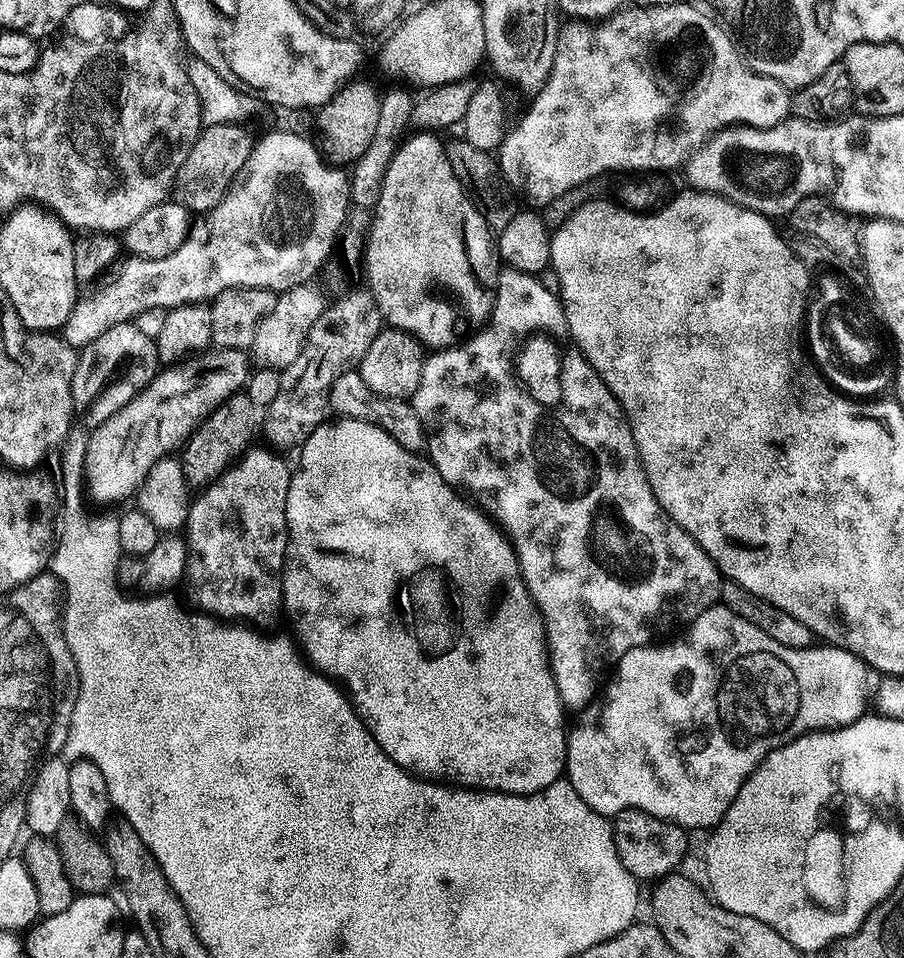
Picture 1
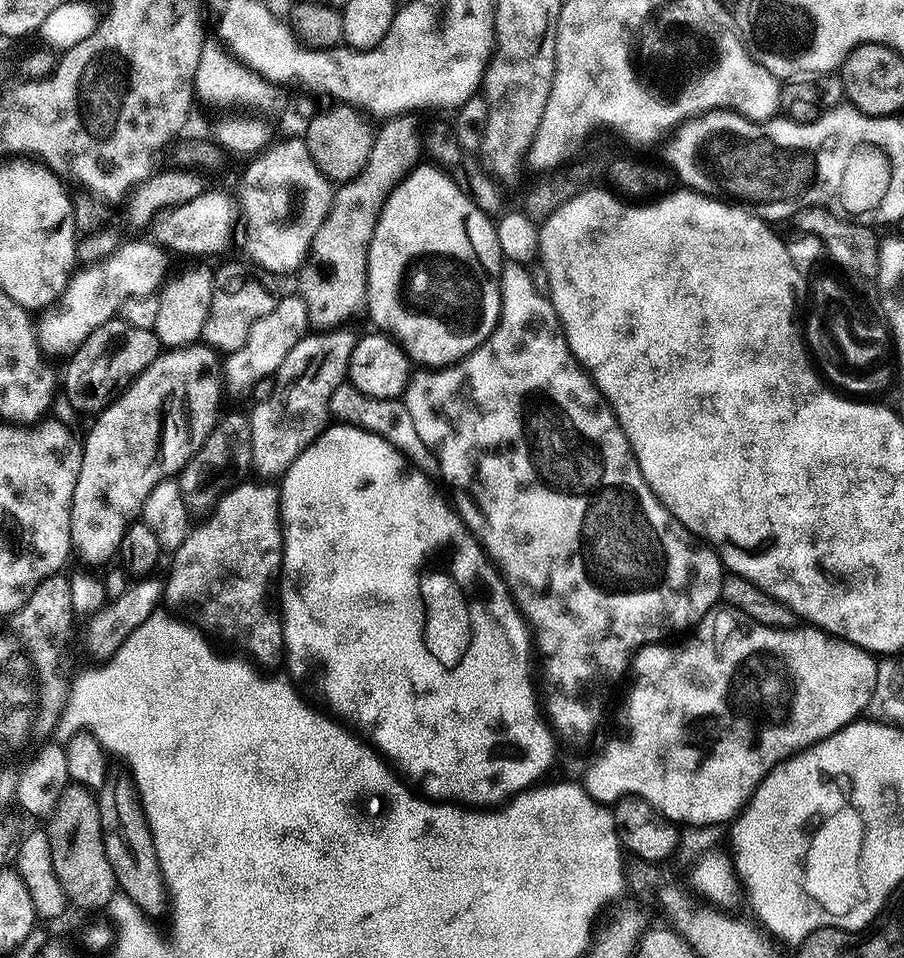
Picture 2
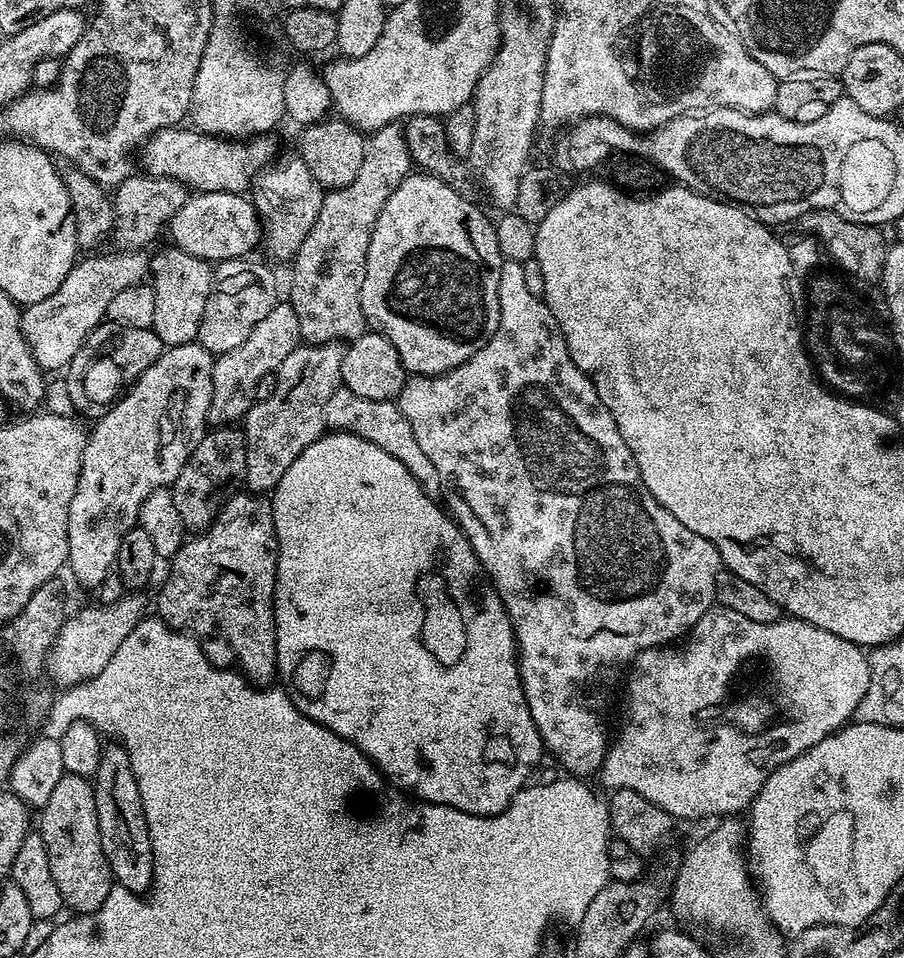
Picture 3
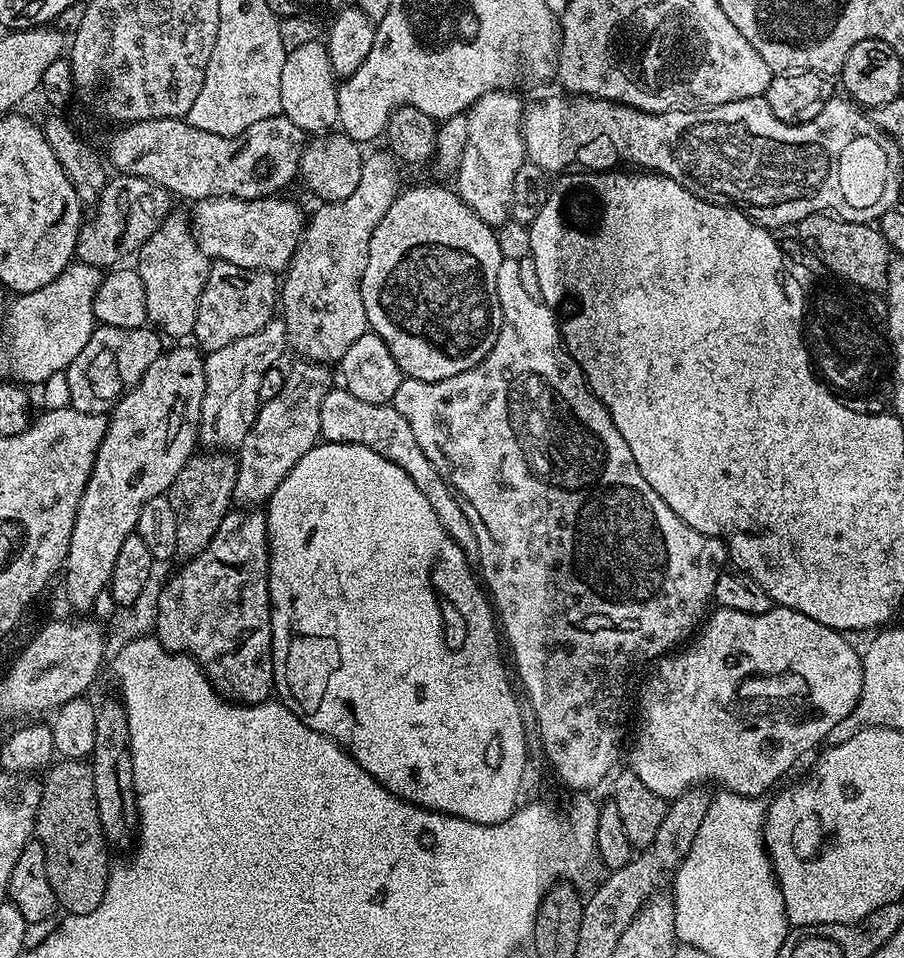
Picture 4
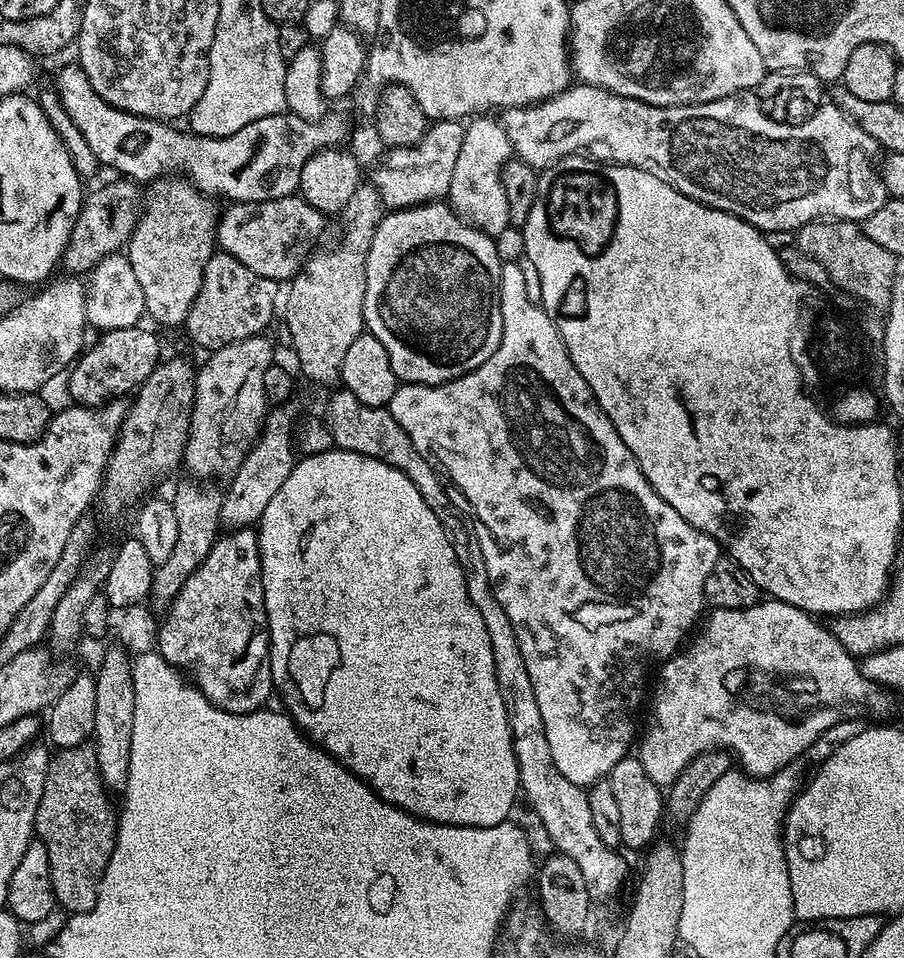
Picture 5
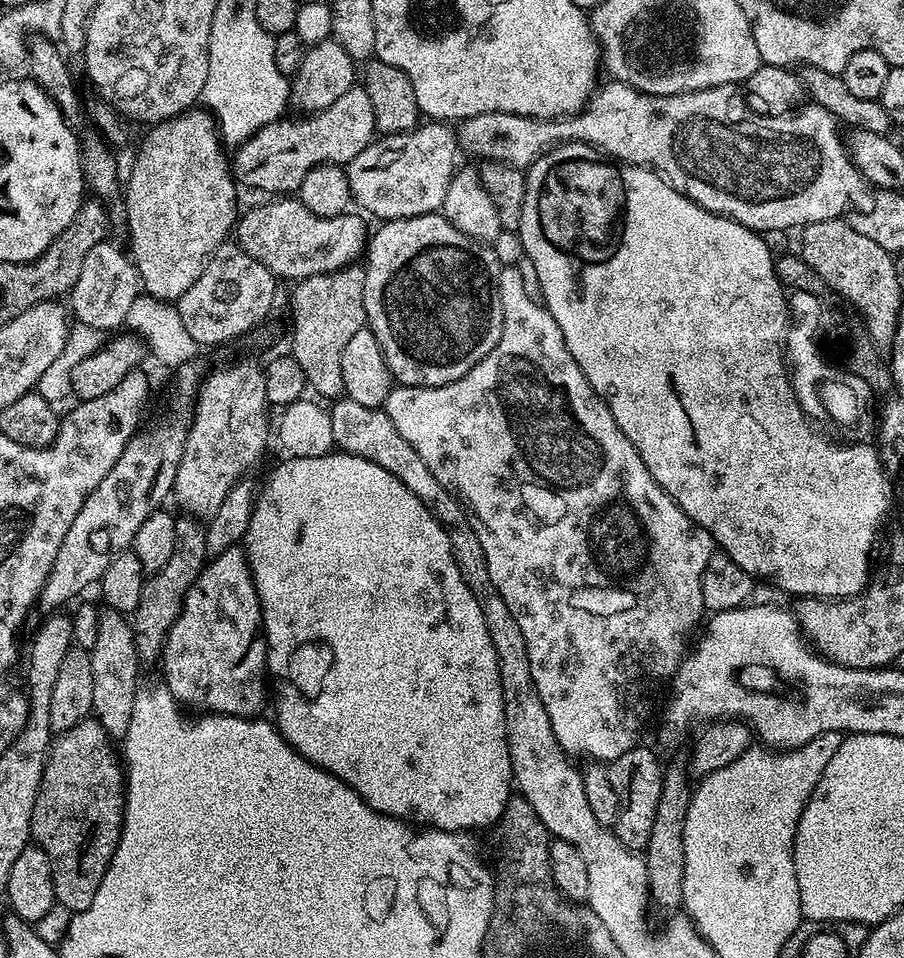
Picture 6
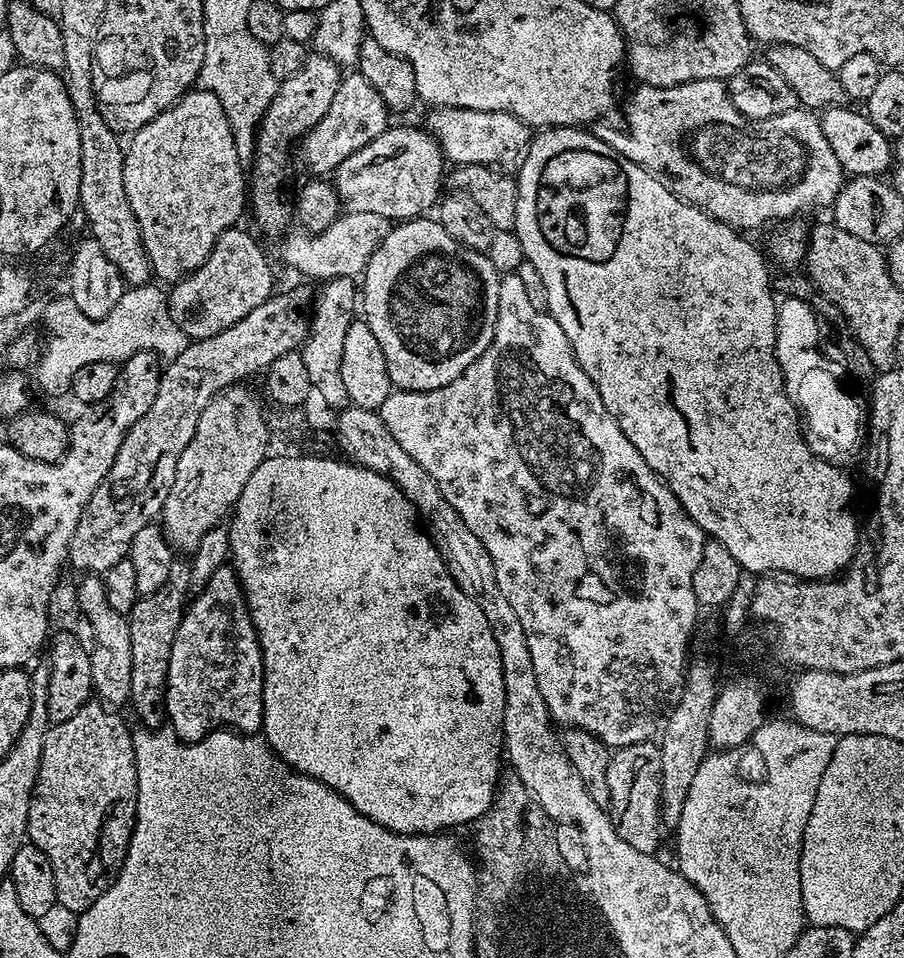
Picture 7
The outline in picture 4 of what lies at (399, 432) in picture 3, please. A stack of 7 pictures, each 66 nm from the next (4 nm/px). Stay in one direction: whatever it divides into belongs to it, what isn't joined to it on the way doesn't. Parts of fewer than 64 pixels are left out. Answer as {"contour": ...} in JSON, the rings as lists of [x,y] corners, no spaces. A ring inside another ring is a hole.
{"contour":[[[332,386],[322,400],[322,411],[318,414],[318,422],[320,435],[327,443],[366,446],[374,450],[374,454],[382,454],[382,458],[394,462],[394,466],[402,466],[402,470],[410,474],[410,482],[414,482],[414,486],[422,490],[426,502],[434,506],[434,514],[438,514],[442,526],[448,531],[448,535],[454,538],[454,542],[458,542],[458,546],[464,551],[469,562],[479,561],[477,525],[470,519],[465,505],[450,487],[445,473],[436,468],[434,462],[430,462],[430,458],[426,458],[422,446],[418,446],[414,438],[414,430],[410,430],[410,422],[406,422],[406,418],[398,414],[395,406],[362,402],[362,398],[354,398],[354,394],[350,394],[348,388]]]}

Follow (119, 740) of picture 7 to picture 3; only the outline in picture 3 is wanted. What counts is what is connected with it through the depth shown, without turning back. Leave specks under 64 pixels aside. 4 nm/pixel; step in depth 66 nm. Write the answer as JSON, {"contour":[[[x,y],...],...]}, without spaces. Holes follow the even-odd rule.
{"contour":[[[64,775],[54,786],[50,802],[39,809],[38,831],[46,842],[46,854],[50,858],[50,874],[62,893],[65,909],[76,914],[95,914],[109,903],[114,892],[112,871],[102,854],[102,842],[98,830],[98,810],[94,806],[93,785],[89,777]]]}

